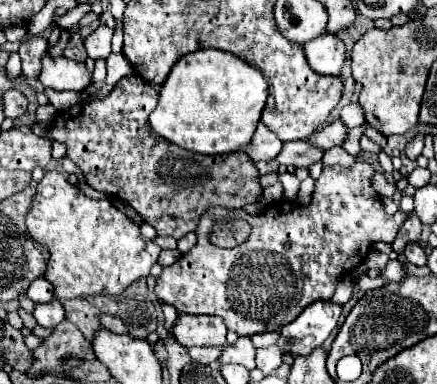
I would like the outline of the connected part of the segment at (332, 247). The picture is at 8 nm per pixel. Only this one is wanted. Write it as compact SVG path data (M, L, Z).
M355 163L351 169L323 167L321 177L315 181L311 205L307 207L281 201L279 205L269 205L261 215L249 215L243 209L233 209L237 211L239 219L249 221L249 225L253 227L251 241L257 243L257 251L243 253L245 249L239 247L219 249L215 245L195 245L177 263L163 269L155 285L157 299L175 307L179 313L219 315L223 317L227 329L235 331L237 335L279 331L313 301L331 299L337 279L361 265L373 243L393 243L399 227L407 219L407 213L397 211L395 215L385 215L381 197L371 187L373 173L373 167L369 167L367 163Z

